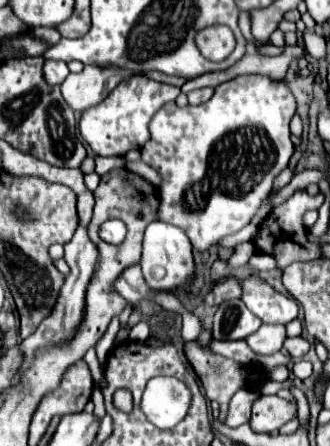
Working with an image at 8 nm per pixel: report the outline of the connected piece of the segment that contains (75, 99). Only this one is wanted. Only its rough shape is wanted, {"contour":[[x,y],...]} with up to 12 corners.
{"contour":[[84,66],[60,90],[80,114],[100,104],[120,74]]}

